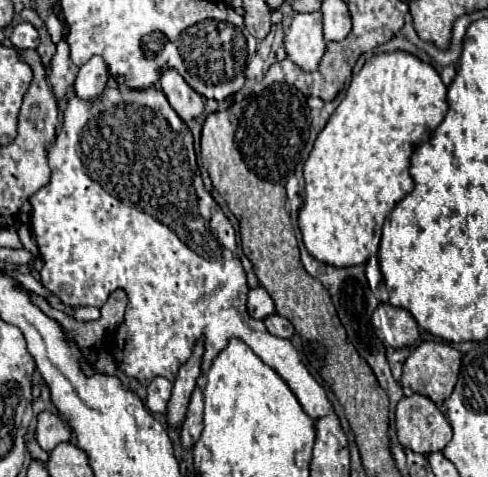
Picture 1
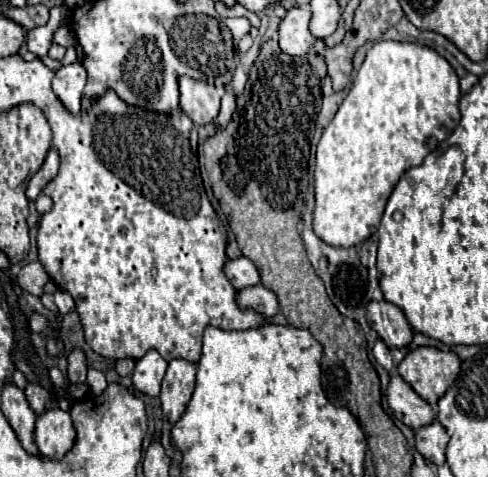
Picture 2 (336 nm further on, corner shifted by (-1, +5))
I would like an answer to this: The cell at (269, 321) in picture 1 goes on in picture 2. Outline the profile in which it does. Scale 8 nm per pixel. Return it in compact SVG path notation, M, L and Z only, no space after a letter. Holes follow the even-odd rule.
M262 284L238 290L236 292L236 302L238 302L240 308L254 310L254 312L262 314L264 318L270 318L280 310L276 294L272 290L268 290L268 288L264 288Z

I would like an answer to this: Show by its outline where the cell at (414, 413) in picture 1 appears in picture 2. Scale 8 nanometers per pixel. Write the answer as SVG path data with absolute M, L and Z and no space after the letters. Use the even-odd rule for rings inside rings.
M394 374L390 378L390 386L388 386L388 406L394 414L394 418L398 418L400 422L404 422L406 426L418 430L426 424L430 424L434 420L434 412L430 408L430 404L420 398L412 386L408 386L398 374Z

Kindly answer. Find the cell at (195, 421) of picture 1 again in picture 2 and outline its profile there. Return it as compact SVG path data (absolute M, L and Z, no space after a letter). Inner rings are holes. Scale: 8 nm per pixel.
M176 358L168 364L166 376L162 380L160 402L164 416L168 416L172 424L184 414L184 408L194 392L194 382L196 382L196 366L192 362Z

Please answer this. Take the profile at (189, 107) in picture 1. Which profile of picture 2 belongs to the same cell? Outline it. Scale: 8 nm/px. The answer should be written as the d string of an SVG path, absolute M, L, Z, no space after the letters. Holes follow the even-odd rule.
M188 76L180 78L180 108L194 124L210 124L220 110L224 86L208 84Z

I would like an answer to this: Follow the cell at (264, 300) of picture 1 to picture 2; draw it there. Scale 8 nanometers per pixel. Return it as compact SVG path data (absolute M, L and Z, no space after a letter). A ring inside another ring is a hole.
M238 256L238 258L228 260L224 264L224 274L236 290L260 284L260 274L258 274L256 266L252 264L252 260L248 260L246 256Z

